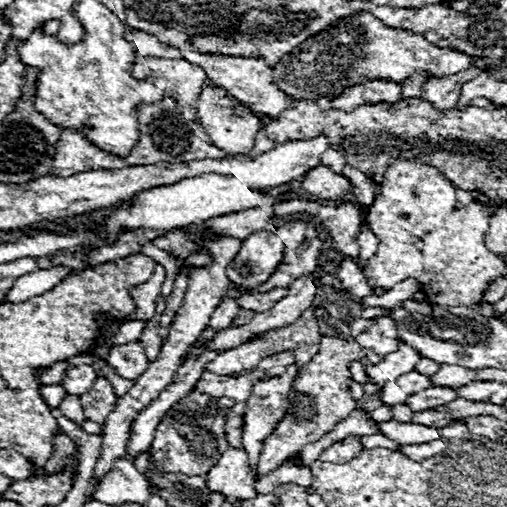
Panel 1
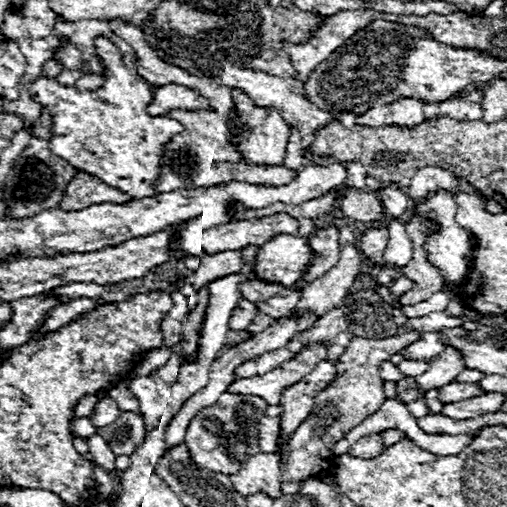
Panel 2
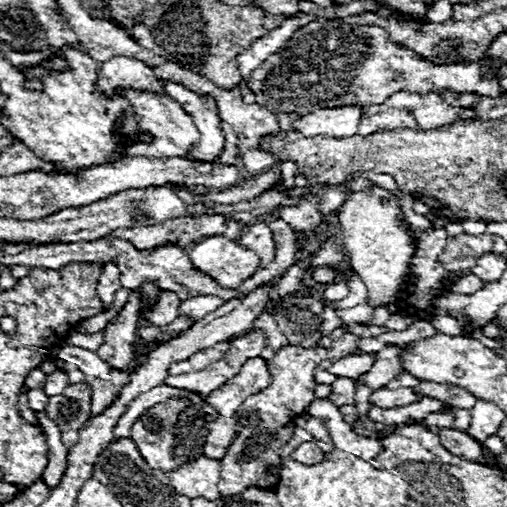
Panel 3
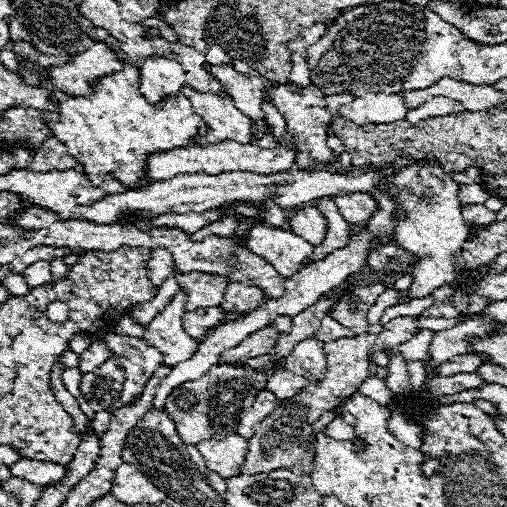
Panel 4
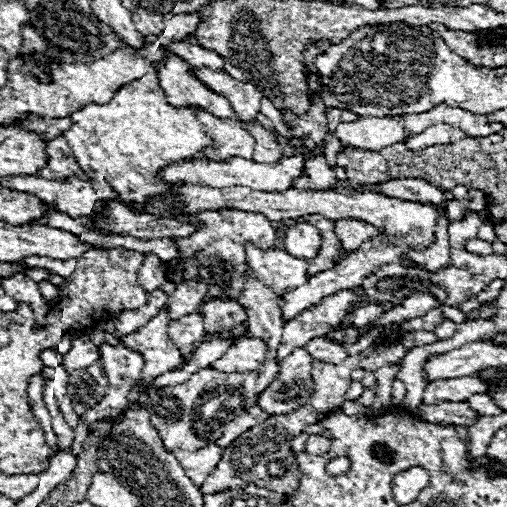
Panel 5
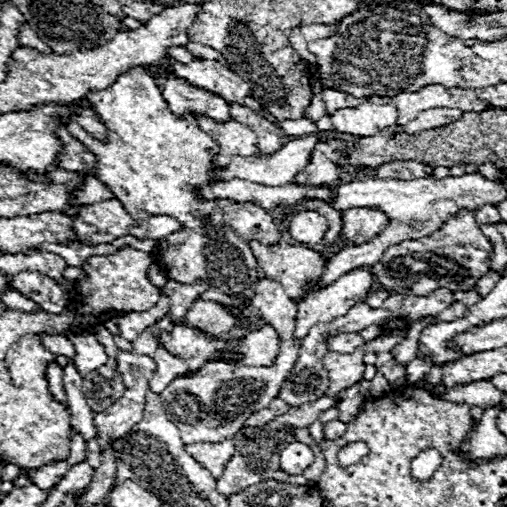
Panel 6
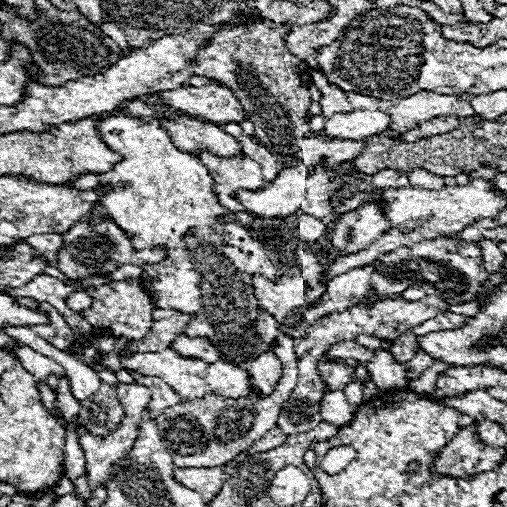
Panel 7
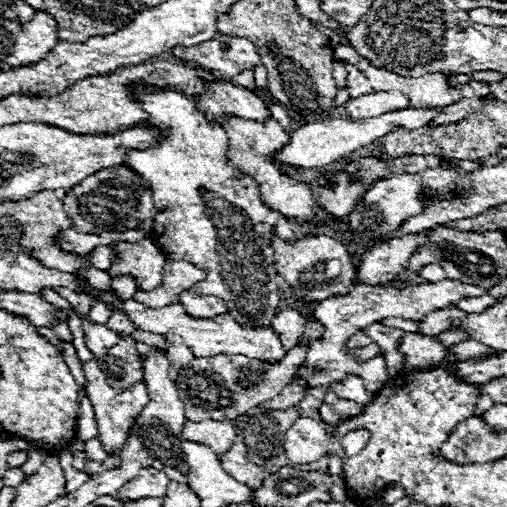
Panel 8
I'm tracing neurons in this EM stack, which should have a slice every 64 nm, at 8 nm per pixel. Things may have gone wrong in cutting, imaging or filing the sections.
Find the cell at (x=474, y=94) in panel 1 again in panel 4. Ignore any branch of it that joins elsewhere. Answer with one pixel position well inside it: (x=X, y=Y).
(x=474, y=99)

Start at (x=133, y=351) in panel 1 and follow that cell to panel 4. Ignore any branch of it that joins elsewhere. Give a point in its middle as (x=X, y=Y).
(x=141, y=361)

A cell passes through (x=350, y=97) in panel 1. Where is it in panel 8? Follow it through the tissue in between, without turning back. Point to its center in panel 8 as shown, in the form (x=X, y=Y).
(x=366, y=106)

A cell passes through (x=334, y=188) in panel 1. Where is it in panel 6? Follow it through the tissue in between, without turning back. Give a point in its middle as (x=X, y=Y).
(x=360, y=226)

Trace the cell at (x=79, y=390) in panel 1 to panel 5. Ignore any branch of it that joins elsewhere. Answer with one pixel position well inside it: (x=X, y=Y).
(x=83, y=354)

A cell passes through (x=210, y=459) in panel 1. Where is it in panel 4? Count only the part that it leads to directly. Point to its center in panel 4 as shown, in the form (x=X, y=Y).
(x=209, y=409)

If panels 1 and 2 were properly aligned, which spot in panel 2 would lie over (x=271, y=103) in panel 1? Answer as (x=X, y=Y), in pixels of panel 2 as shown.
(x=298, y=120)

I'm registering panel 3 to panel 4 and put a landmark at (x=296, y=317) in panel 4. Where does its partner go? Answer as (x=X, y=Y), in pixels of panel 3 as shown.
(x=247, y=332)

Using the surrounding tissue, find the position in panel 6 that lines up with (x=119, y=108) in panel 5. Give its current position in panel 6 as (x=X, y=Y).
(x=117, y=94)

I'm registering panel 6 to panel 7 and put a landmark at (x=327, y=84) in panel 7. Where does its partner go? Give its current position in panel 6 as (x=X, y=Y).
(x=333, y=79)

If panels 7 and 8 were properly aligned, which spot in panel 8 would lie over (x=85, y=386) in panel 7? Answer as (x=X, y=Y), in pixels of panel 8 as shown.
(x=101, y=341)

